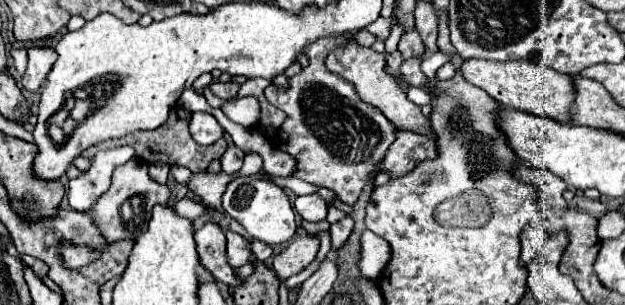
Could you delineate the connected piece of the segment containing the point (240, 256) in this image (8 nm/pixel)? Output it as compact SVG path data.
M226 231L228 237L228 261L232 267L242 267L244 263L250 261L250 247L248 247L248 239L234 233L234 231Z

